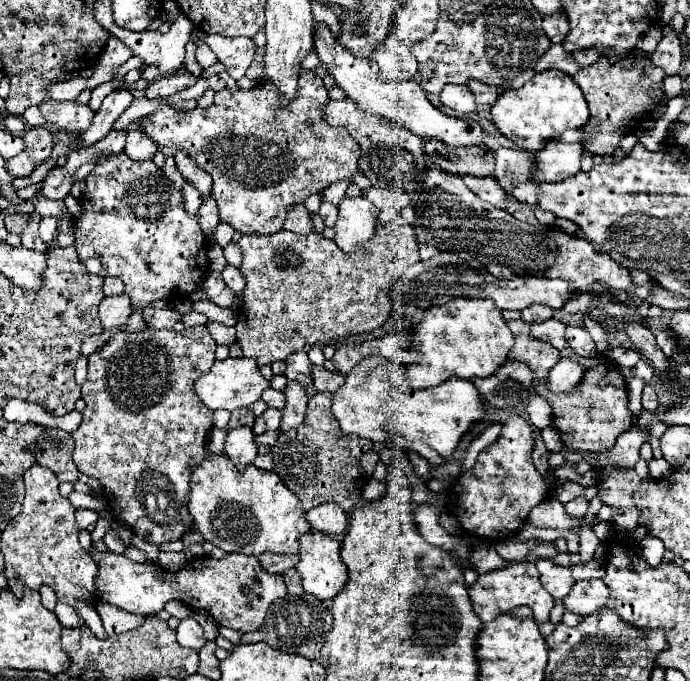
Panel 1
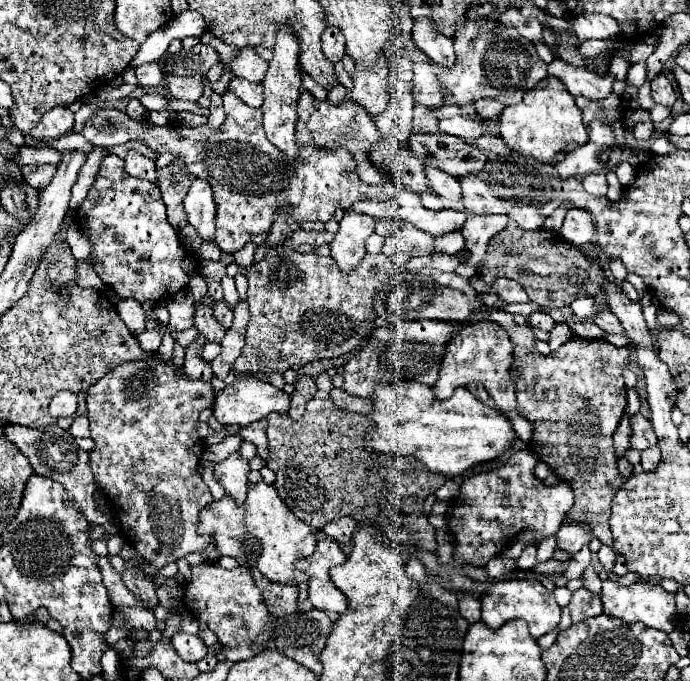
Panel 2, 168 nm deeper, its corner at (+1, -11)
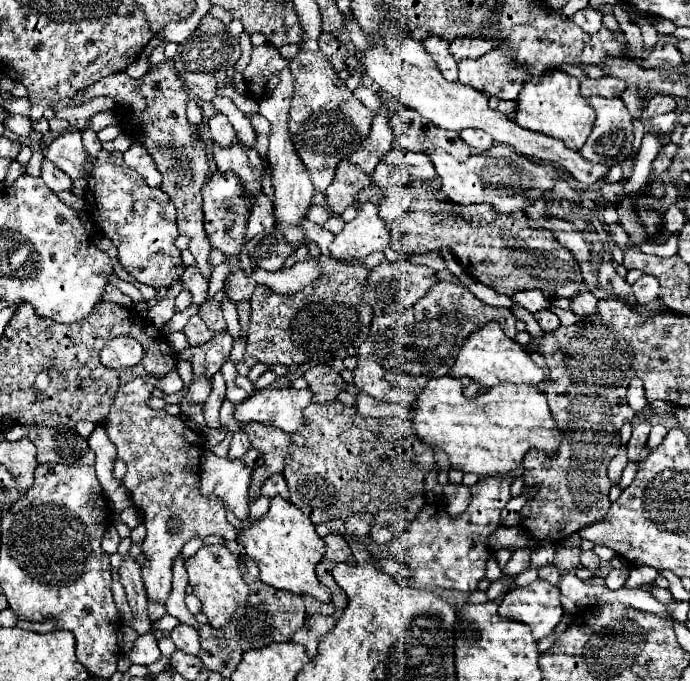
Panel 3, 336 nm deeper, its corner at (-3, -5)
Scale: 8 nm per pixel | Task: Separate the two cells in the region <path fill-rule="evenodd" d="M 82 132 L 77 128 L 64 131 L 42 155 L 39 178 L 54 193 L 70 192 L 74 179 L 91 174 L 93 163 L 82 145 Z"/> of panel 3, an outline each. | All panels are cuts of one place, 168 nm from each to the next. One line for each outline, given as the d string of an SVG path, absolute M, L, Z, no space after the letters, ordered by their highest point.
M77 128L64 131L48 145L42 155L42 159L51 161L53 165L64 171L65 176L73 180L88 176L93 169L93 163L82 145L82 132Z
M45 159L41 160L39 178L43 179L45 185L57 194L62 191L70 192L73 186L73 179L71 177L65 176L64 171L53 165L51 161Z

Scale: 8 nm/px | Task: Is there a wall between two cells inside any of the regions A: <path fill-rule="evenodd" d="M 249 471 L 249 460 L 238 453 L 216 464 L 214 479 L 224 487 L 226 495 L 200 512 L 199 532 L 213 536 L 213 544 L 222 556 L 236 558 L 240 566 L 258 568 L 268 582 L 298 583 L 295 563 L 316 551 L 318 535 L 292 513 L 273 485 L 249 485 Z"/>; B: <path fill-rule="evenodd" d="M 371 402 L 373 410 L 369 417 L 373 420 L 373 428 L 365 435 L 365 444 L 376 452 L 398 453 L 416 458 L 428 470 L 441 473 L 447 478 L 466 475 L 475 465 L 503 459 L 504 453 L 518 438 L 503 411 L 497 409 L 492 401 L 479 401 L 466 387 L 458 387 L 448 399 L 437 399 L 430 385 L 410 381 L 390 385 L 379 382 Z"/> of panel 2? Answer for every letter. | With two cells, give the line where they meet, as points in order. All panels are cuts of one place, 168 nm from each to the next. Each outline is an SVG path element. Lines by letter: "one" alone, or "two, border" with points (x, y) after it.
A: two, border (249, 485), (242, 505), (237, 505), (226, 494)
B: one

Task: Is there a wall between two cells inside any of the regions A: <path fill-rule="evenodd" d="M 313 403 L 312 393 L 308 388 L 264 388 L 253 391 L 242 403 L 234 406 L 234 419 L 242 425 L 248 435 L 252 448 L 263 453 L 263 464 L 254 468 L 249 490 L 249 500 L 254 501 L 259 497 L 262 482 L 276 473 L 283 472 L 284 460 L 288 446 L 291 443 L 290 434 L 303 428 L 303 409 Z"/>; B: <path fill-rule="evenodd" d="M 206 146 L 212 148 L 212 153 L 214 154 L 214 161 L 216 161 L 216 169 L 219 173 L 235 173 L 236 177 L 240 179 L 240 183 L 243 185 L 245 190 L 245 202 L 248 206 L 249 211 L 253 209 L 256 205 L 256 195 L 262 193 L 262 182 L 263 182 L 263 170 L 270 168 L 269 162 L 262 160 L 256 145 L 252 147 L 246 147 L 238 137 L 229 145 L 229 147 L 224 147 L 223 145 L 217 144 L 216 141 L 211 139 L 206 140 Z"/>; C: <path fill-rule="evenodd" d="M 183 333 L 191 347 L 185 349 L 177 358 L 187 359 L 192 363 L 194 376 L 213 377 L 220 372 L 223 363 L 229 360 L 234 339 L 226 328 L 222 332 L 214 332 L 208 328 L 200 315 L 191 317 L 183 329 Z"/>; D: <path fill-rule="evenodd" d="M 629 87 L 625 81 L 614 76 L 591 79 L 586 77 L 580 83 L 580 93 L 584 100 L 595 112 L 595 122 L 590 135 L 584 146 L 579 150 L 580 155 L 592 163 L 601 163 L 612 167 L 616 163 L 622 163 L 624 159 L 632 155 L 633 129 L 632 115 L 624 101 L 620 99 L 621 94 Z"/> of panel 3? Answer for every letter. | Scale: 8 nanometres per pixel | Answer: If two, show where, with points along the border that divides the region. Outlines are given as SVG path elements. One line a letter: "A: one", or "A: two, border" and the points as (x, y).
A: two, border (242, 425), (256, 420), (281, 428), (289, 434)
B: one
C: two, border (215, 332), (211, 339), (205, 343), (191, 346)
D: two, border (619, 97), (606, 98), (594, 95), (587, 100)

